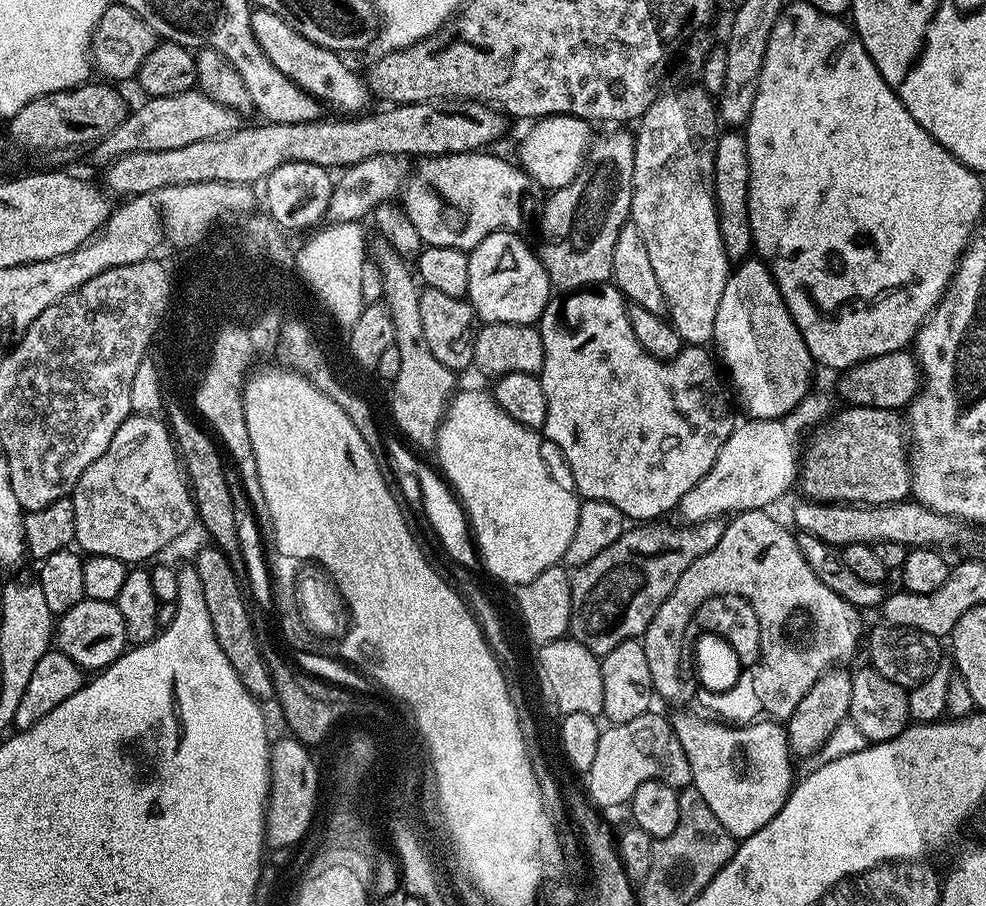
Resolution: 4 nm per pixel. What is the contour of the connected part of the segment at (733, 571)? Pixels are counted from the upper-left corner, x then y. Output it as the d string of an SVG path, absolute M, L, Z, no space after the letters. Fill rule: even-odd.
M740 511L735 513L725 523L722 538L718 538L718 546L710 550L710 554L702 554L682 578L674 586L670 598L662 602L658 614L650 622L650 626L643 634L644 649L646 650L646 662L650 662L650 678L652 687L660 684L664 688L664 676L679 677L684 670L684 658L682 652L682 641L684 627L687 625L689 612L692 612L690 624L694 626L696 636L706 634L712 638L718 638L724 642L728 648L740 648L740 660L736 662L739 674L744 671L753 671L755 693L758 694L763 711L767 713L773 721L787 722L790 714L794 714L794 706L806 698L806 690L818 682L818 678L823 672L827 672L833 666L851 665L851 660L855 658L856 651L861 651L862 641L866 636L866 627L861 609L854 607L846 598L838 598L814 570L810 570L810 562L802 558L802 550L796 542L796 536L788 533L774 517L771 511ZM772 580L772 614L760 614L756 612L758 600L752 600L754 596L758 598L768 598L766 596L766 586L770 586Z

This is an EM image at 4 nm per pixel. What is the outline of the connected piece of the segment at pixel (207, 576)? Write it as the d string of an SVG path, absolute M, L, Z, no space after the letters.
M207 546L208 548L204 548L201 550L200 553L196 556L196 580L195 582L198 585L198 589L202 592L202 598L204 599L204 610L210 614L210 622L212 623L212 629L214 630L214 638L218 638L218 646L222 646L222 654L226 654L226 658L230 658L230 666L234 666L234 670L238 674L238 678L242 678L242 686L246 686L246 690L250 690L250 694L255 696L257 700L264 702L267 701L266 698L269 699L273 695L272 691L272 682L271 676L268 673L267 662L263 658L263 654L261 652L261 645L256 642L256 632L252 629L252 616L248 613L248 604L244 601L244 592L245 589L242 587L240 589L240 584L238 581L238 574L232 567L230 566L230 562L226 558L226 554L223 552L222 549L215 547L215 546Z

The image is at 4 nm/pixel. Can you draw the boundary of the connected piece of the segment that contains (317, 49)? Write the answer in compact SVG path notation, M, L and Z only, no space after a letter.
M256 8L253 11L252 29L254 38L258 46L262 46L266 58L270 58L270 62L274 62L274 66L278 66L278 70L282 70L282 74L286 74L286 78L290 78L299 88L306 90L325 105L333 104L340 114L360 114L367 109L364 107L367 106L368 100L370 101L368 85L362 79L361 73L359 76L344 61L347 59L341 53L331 52L328 48L310 42L305 36L298 34L294 26L290 26L282 18L278 18L278 14L265 8Z

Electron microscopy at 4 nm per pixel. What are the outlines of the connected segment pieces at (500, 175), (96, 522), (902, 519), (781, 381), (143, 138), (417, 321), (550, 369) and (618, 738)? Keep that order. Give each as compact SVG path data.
M477 150L453 156L429 156L417 172L415 169L409 175L402 189L402 205L425 245L471 250L492 232L519 229L520 219L524 216L524 195L530 187L528 175L515 163L507 164L487 154L487 151Z
M159 415L137 416L126 418L118 426L118 434L110 438L110 446L78 478L70 498L74 502L75 543L81 553L90 556L118 558L129 566L140 566L151 561L171 540L176 540L196 520L196 505L192 503L192 490L182 471L182 465L172 443L172 433Z
M909 498L899 504L817 504L803 502L796 508L796 524L800 532L814 534L822 542L843 546L846 544L877 545L898 542L907 548L943 549L943 544L964 544L968 540L969 525L955 516L938 514Z
M759 258L739 261L731 269L726 290L722 294L722 302L718 306L718 315L714 317L712 344L727 379L730 384L732 379L732 384L736 387L735 399L738 404L740 399L741 406L749 412L747 415L753 420L774 419L786 415L787 412L793 412L813 387L814 361L810 350L778 290L772 272Z
M199 90L154 96L143 101L140 109L129 111L128 116L109 136L101 136L100 143L91 149L100 166L131 152L157 152L178 150L178 146L190 146L190 142L202 142L210 138L226 136L241 127L242 120L232 109L214 102Z
M382 248L381 252L374 256L374 263L378 266L382 278L382 302L390 310L390 318L394 322L394 347L402 361L398 366L398 378L390 384L392 420L400 427L399 435L409 445L417 444L420 448L431 449L436 443L436 432L444 420L444 413L448 411L448 401L457 391L458 376L446 366L442 366L438 358L434 358L430 346L426 343L426 333L422 330L422 313L418 306L421 289L413 269L392 248Z
M612 282L584 286L567 294L553 295L549 299L548 305L544 307L544 312L540 315L538 327L542 338L542 350L544 351L544 369L538 375L542 390L548 399L546 422L542 432L547 439L549 436L560 447L560 452L564 455L569 470L572 471L573 482L571 481L571 483L574 485L575 491L584 500L601 500L602 502L610 502L610 506L618 506L618 510L622 510L624 517L632 522L656 522L667 517L664 515L670 510L672 512L682 496L688 490L693 489L710 470L719 450L725 445L726 440L730 438L738 425L737 418L732 417L733 401L730 396L730 401L728 401L728 396L724 393L725 381L722 379L721 369L718 367L713 353L704 346L684 346L672 360L659 360L646 354L646 350L642 350L642 346L638 346L638 338L634 338L634 330L630 326L630 318L628 317L628 304L624 295Z
M656 710L643 712L630 722L608 724L598 738L598 751L594 753L594 762L586 773L586 795L597 808L609 810L619 804L627 805L634 790L642 782L661 780L674 789L687 788L691 785L690 762L686 750L674 734L671 719L659 716Z

